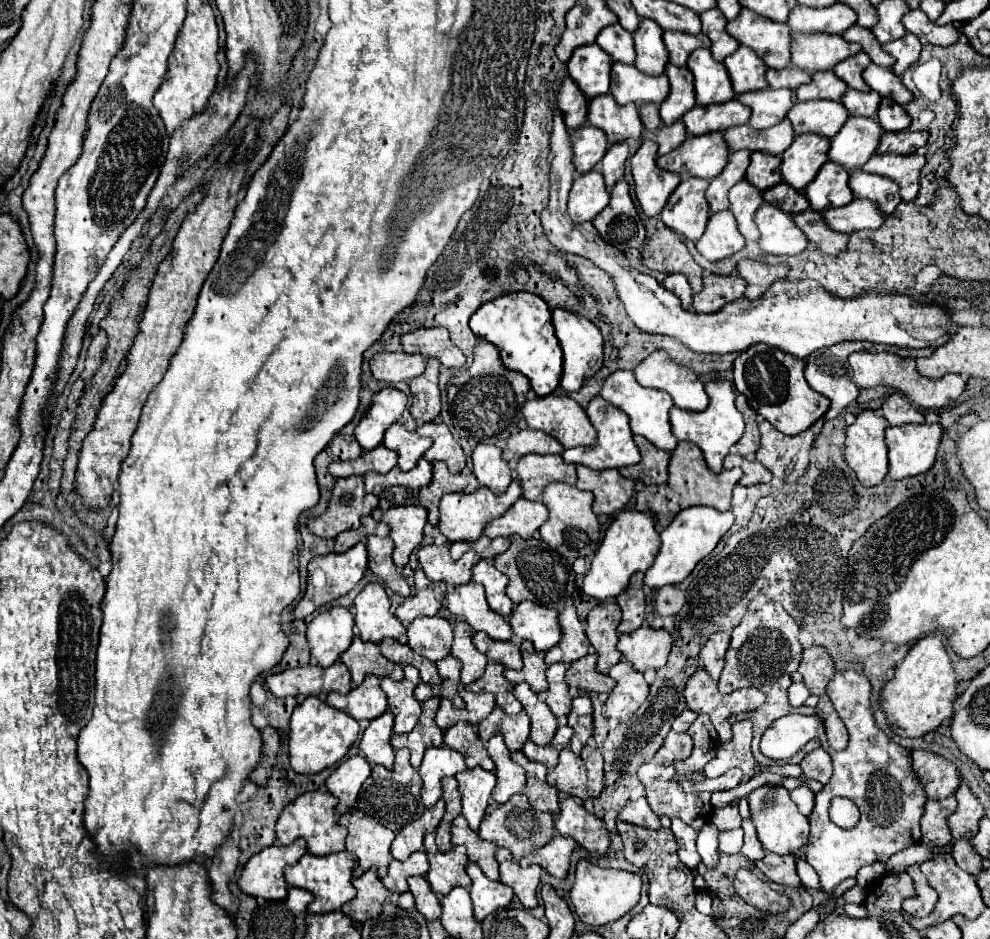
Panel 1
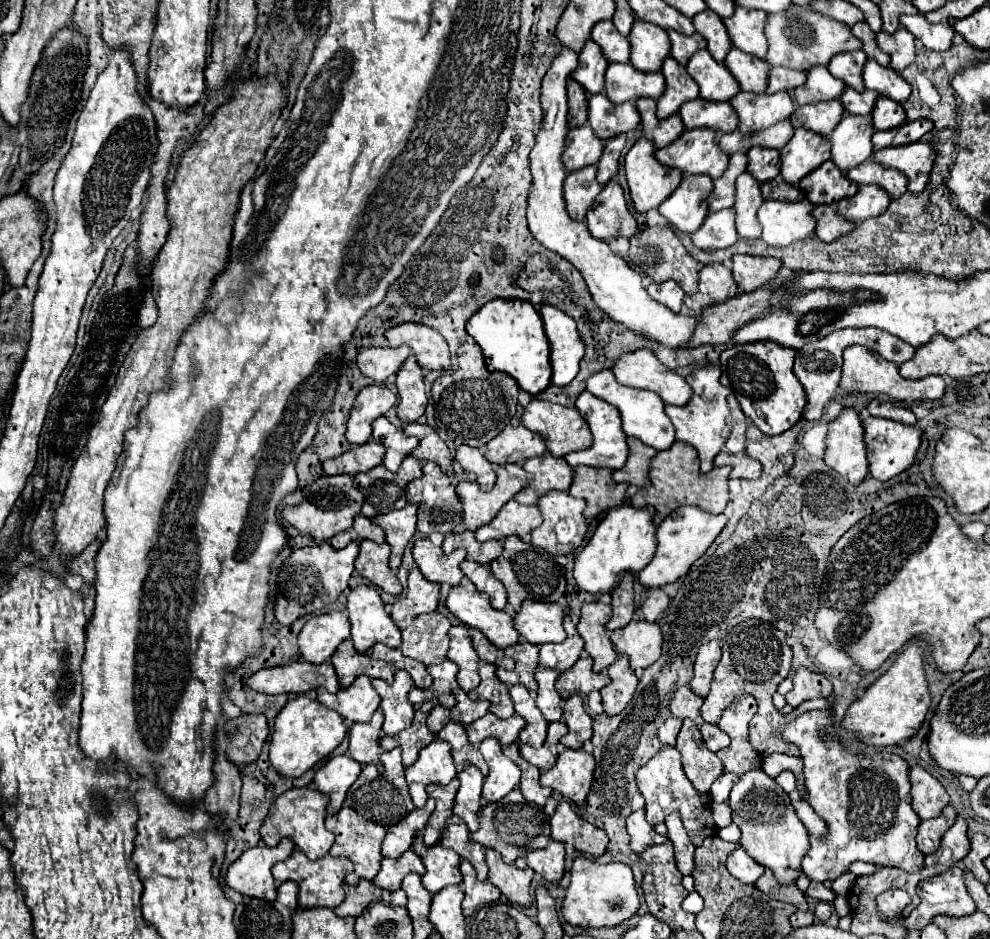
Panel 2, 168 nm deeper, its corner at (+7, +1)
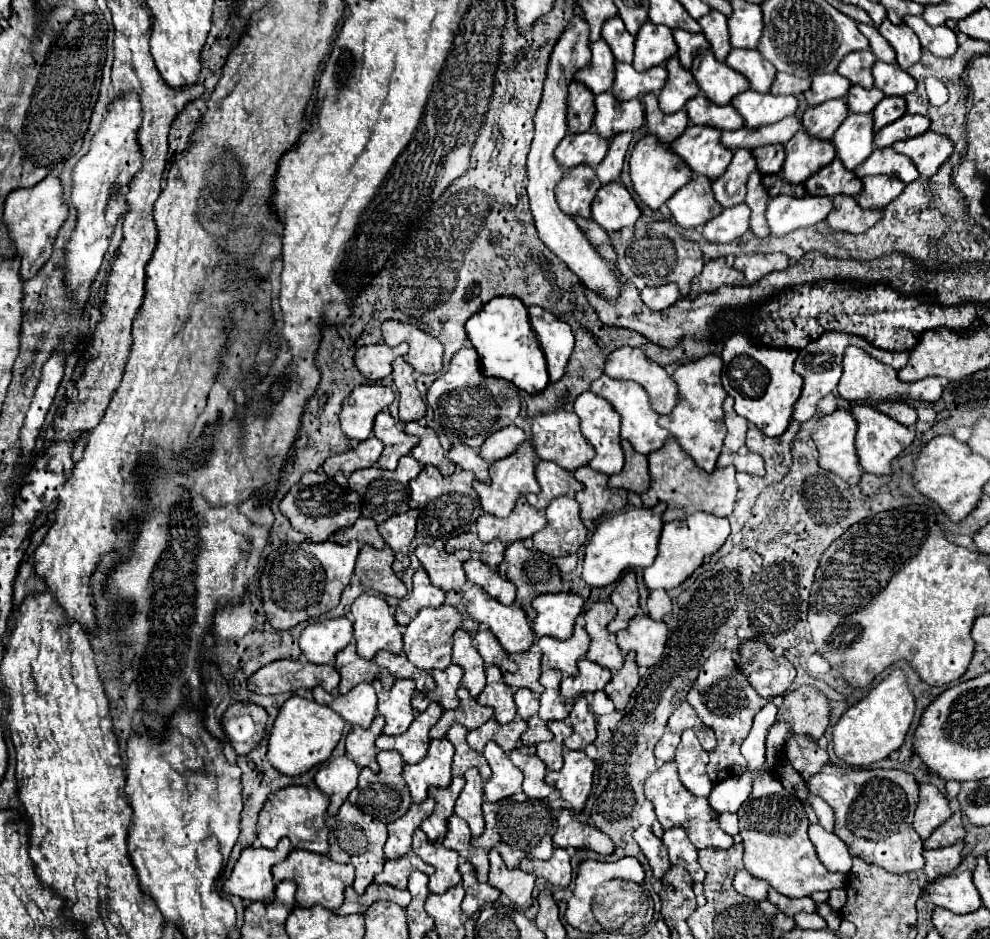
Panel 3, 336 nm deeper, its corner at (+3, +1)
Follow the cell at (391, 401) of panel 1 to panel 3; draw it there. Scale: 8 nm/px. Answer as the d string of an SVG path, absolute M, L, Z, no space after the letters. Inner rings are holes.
M366 384L354 388L354 392L344 400L340 412L340 424L344 434L356 442L370 438L374 416L378 412L388 410L392 400L394 400L394 392L388 386Z

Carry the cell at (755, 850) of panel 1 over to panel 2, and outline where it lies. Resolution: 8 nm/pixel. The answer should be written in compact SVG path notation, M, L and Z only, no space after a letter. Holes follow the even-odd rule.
M738 846L730 856L728 856L728 872L742 884L756 884L756 880L764 874L764 868L760 864L754 864L754 860L750 860L746 856L746 852L742 852L742 846Z

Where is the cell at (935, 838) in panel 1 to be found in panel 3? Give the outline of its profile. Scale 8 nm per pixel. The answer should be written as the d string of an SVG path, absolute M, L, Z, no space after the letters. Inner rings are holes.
M960 812L952 814L940 828L936 828L930 838L924 840L924 848L926 850L936 850L936 848L944 848L944 846L952 846L954 842L964 838L964 828L962 828L962 820L960 820Z

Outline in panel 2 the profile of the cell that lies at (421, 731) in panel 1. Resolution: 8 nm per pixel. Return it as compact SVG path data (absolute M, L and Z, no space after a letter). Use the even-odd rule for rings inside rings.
M426 700L424 704L416 706L412 726L406 728L404 732L396 734L396 736L382 736L380 738L380 748L382 750L392 750L392 748L400 746L404 766L412 766L416 762L416 758L418 758L418 752L434 740L434 734L426 728L426 718L428 718L430 710L436 704L438 704L438 700Z

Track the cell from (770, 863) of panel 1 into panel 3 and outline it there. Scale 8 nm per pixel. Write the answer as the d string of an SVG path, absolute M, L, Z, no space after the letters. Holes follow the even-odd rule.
M774 888L768 890L768 900L772 904L776 904L786 916L794 916L798 912L814 912L816 910L816 902L812 898L788 898L788 896L782 896L780 892L776 892Z

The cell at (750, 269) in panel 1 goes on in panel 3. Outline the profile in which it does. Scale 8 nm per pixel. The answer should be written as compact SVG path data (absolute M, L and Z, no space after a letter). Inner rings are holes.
M744 254L734 260L734 268L742 270L748 284L756 284L770 272L786 270L788 256L786 254Z

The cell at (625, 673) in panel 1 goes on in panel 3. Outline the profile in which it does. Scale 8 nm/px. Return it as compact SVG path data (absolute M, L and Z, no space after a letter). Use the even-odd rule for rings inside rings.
M628 652L624 666L618 672L614 672L612 680L604 688L604 692L616 704L616 710L626 708L626 704L628 704L634 688L638 686L638 682L640 682L640 676L638 676L638 666L634 662L634 652Z

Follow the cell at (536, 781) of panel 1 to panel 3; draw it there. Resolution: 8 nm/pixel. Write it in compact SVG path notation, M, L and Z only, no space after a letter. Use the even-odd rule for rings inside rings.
M518 746L510 752L510 760L524 772L524 792L528 798L542 800L548 798L554 792L554 786L548 786L544 782L546 766L536 756L536 746Z

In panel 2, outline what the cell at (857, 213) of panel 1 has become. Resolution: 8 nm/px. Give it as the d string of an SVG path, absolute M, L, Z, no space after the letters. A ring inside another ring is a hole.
M860 186L858 192L850 198L850 200L842 200L838 202L838 212L852 220L852 222L862 222L866 218L872 216L880 216L886 212L888 204L890 204L890 194L886 194L886 190L876 188L876 186Z

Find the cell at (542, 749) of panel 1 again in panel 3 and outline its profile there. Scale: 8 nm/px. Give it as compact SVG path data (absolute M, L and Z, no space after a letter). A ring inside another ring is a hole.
M552 740L548 744L538 744L538 758L542 758L546 762L548 770L560 770L562 768L562 756L560 756L558 748L562 748L562 744L558 744L556 740Z

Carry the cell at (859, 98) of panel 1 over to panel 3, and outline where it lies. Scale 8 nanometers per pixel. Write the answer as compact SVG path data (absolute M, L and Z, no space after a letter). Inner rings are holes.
M852 86L848 92L848 108L850 112L872 112L874 106L884 98L884 92L878 88L862 88L862 86Z

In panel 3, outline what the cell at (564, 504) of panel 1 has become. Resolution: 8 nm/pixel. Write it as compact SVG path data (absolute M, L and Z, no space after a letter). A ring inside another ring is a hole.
M570 496L554 498L550 502L550 506L546 508L546 518L548 518L548 526L544 530L540 530L536 536L532 536L536 550L546 552L550 556L568 556L572 552L578 552L586 544L588 532L580 520L580 504L574 498L570 498Z

